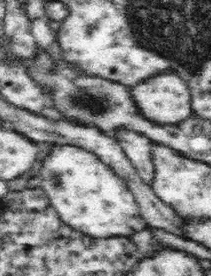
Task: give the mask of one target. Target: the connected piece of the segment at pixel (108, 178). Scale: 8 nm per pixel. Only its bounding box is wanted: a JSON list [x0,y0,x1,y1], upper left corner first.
[39,145,146,238]

